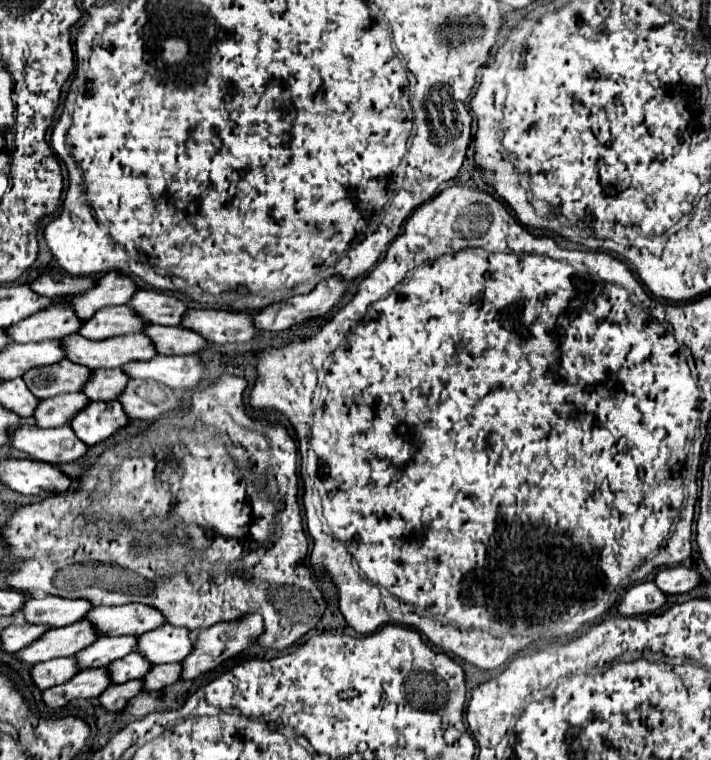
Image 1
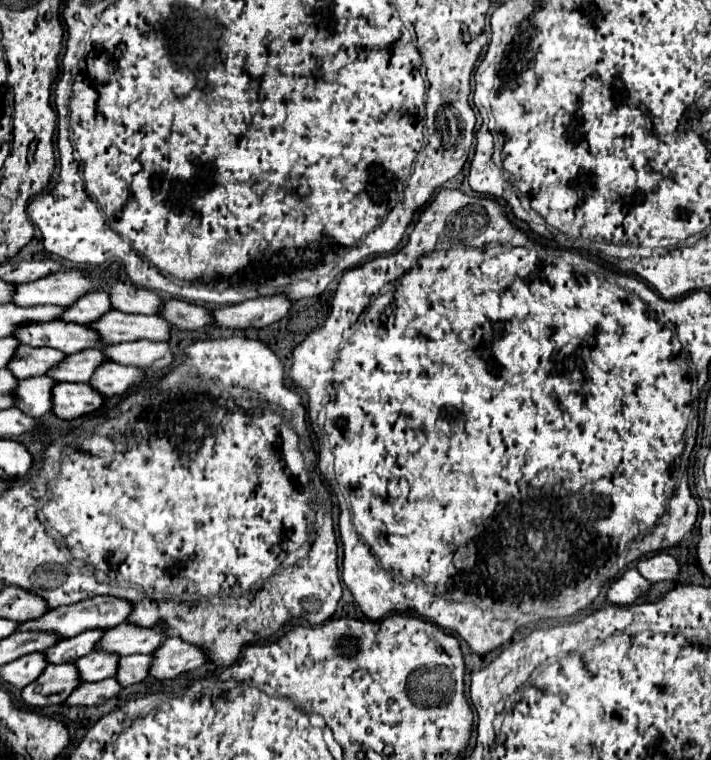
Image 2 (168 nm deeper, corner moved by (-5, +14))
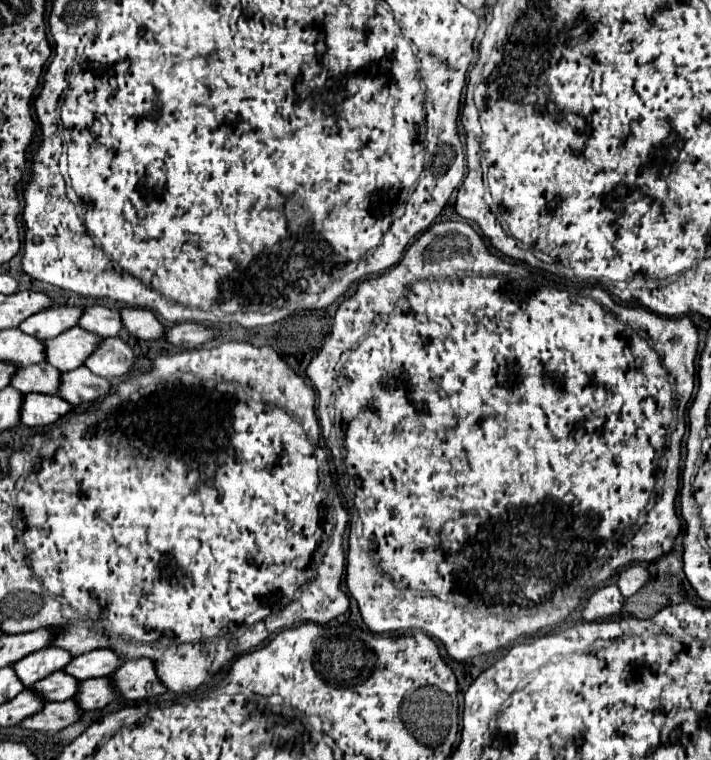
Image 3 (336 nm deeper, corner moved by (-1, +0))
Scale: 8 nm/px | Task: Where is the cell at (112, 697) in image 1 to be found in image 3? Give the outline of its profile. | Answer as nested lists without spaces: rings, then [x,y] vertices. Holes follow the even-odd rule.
[[[74,700],[66,702],[50,702],[44,706],[42,712],[26,718],[22,722],[28,730],[40,730],[40,732],[58,732],[82,718],[82,710],[74,706]]]

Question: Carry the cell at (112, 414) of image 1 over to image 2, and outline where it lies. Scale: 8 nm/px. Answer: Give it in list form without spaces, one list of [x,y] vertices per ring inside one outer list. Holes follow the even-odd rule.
[[[58,382],[52,388],[52,412],[62,420],[74,420],[102,408],[104,396],[98,396],[88,384]]]

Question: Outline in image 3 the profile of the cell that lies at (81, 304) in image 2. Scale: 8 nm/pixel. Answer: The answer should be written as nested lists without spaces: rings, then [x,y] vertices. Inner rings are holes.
[[[52,306],[42,310],[30,318],[26,318],[20,326],[22,332],[36,336],[40,340],[56,338],[58,334],[78,326],[78,318],[82,314],[82,306]],[[42,330],[42,332],[40,332]]]

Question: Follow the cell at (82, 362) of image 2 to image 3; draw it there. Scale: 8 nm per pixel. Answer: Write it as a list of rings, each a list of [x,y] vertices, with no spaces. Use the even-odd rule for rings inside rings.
[[[42,362],[42,364],[18,368],[10,386],[20,390],[22,394],[28,394],[28,392],[58,394],[58,376],[62,376],[60,370],[54,370],[54,366],[48,366],[46,362]]]

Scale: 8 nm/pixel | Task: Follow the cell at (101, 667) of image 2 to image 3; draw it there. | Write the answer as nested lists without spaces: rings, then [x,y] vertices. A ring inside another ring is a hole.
[[[58,670],[48,678],[36,682],[32,688],[48,702],[56,702],[56,700],[62,702],[62,700],[74,698],[74,690],[78,690],[78,680],[72,674]]]

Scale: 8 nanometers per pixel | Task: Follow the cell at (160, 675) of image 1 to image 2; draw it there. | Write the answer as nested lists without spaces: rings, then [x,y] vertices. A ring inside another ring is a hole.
[[[150,654],[142,656],[126,656],[118,660],[118,670],[116,670],[116,680],[120,686],[130,686],[136,682],[142,682],[148,678],[148,668],[150,668]]]

